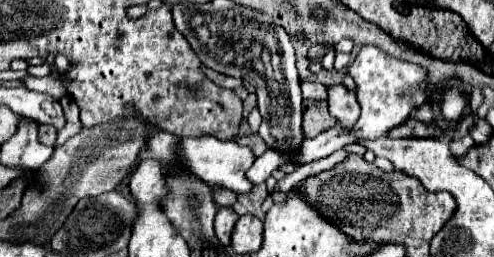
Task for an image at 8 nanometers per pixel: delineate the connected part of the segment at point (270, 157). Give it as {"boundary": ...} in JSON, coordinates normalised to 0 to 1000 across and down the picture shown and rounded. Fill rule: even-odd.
{"boundary":[[[540,580],[528,611],[516,619],[516,634],[508,642],[508,658],[500,665],[500,696],[512,712],[512,720],[524,720],[532,712],[553,665],[561,665],[569,642],[585,634],[581,611],[573,611],[573,595],[557,595],[553,580]]]}

